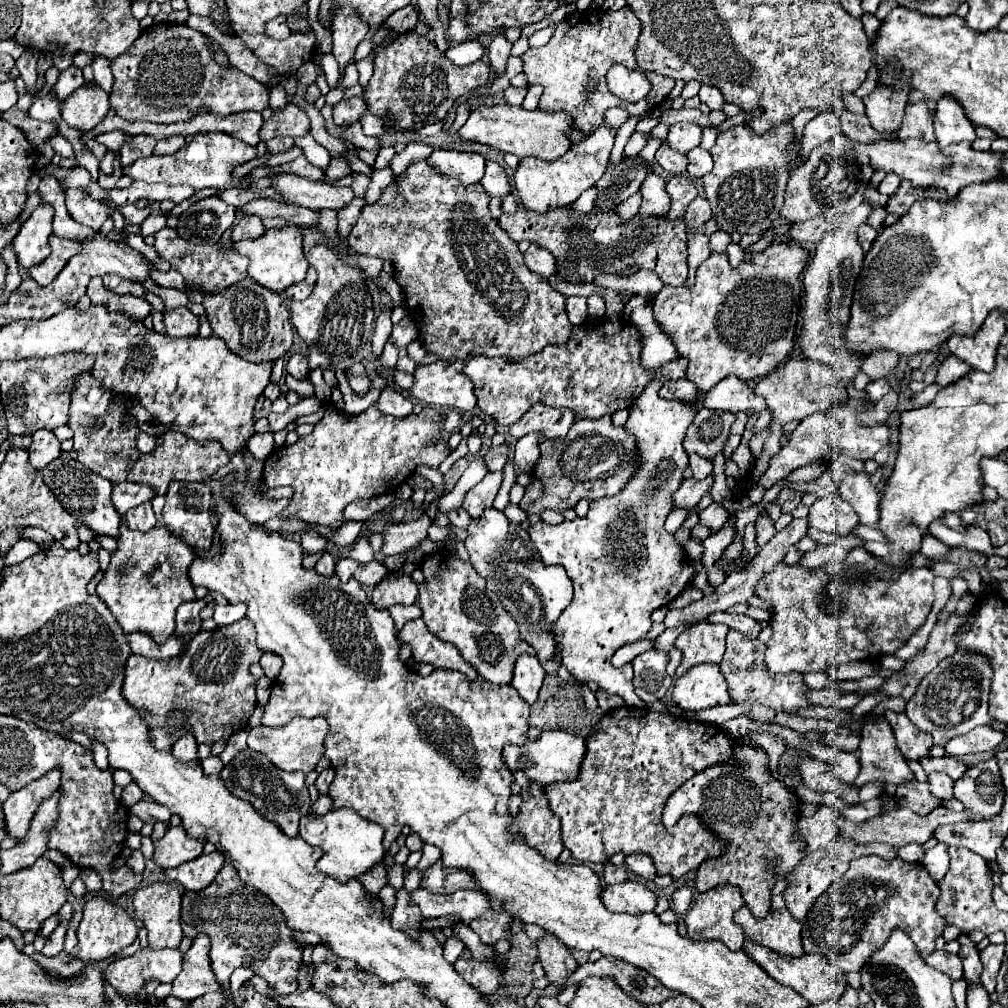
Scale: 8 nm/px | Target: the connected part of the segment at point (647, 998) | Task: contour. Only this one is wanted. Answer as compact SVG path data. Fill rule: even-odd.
M602 956L596 962L586 962L578 966L565 980L565 987L578 984L586 976L612 976L616 984L630 994L634 1000L640 1004L654 1004L654 1002L664 1002L666 998L674 996L676 992L668 990L662 986L654 976L650 976L646 970L632 966L628 962L622 962L612 956Z

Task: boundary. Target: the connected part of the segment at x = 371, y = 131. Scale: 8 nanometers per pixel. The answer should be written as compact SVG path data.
M366 110L366 113L362 116L360 123L364 134L367 136L380 136L386 131L390 133L396 132L393 128L385 130L382 120L377 116L374 116L370 110Z

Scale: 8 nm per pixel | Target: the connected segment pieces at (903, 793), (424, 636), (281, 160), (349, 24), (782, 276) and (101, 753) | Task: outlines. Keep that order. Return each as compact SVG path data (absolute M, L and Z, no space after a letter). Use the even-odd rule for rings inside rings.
M910 780L908 784L900 784L896 788L894 802L896 802L896 806L906 806L912 812L918 812L922 816L926 816L936 806L942 806L942 800L938 800L930 794L930 784L918 782L918 780Z
M422 618L406 624L406 628L398 632L398 638L412 646L412 656L416 662L426 662L434 668L456 670L472 682L478 680L478 672L460 656L460 652L452 644L442 642L436 634L432 634Z
M294 146L293 148L285 152L280 152L275 155L272 155L267 160L266 165L275 167L275 166L290 162L302 154L303 154L302 149L297 146Z
M338 8L338 16L334 16L332 22L332 36L334 36L334 50L332 54L338 60L339 71L354 58L356 46L366 38L368 26L358 20L358 14L350 12L350 8Z
M770 244L764 252L752 254L738 268L730 268L728 256L712 252L696 270L696 284L692 288L664 286L654 298L654 318L660 328L672 338L682 358L688 360L686 378L696 384L700 392L708 392L726 376L752 380L770 374L792 350L794 332L800 312L802 282L800 276L808 264L808 252L796 244Z
M94 742L92 754L94 754L96 766L98 766L100 770L108 770L108 768L110 768L110 764L108 764L108 752L106 752L106 748L104 748L100 742Z

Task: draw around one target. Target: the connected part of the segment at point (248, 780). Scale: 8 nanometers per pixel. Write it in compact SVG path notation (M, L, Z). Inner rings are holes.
M250 748L240 750L234 756L234 760L224 766L220 778L230 788L230 792L254 804L254 808L264 812L268 820L274 820L288 836L298 834L298 820L304 816L304 812L312 810L308 790L304 786L304 778L306 778L304 772L294 772L294 774L284 772L276 768L262 752L254 752Z

